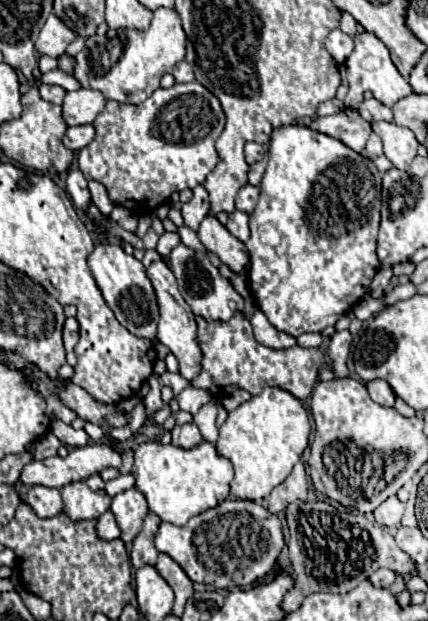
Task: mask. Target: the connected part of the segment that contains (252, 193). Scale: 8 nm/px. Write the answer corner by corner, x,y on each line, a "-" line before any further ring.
246,184
246,186
238,192
238,196
236,196
236,208
242,210
242,212
246,212
246,214
250,214
250,212
254,210
256,202
258,202
258,196
260,196
260,190
258,190
256,186

